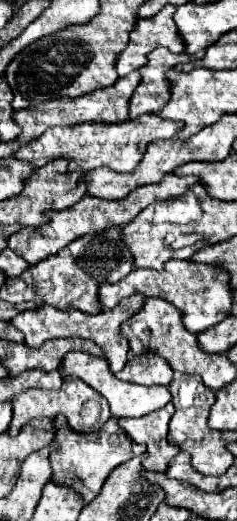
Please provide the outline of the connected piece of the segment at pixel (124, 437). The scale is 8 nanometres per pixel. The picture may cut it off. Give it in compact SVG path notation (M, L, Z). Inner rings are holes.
M57 415L55 421L57 421L55 443L59 445L59 449L51 457L53 459L53 479L51 481L59 481L59 485L65 483L69 487L75 487L77 493L81 493L81 497L85 497L85 503L89 503L89 501L93 501L93 497L97 497L103 481L117 465L121 465L127 459L133 459L135 455L145 453L145 445L131 441L129 435L117 425L115 417L111 417L95 433L69 433L69 431L65 431L67 421L63 415Z

